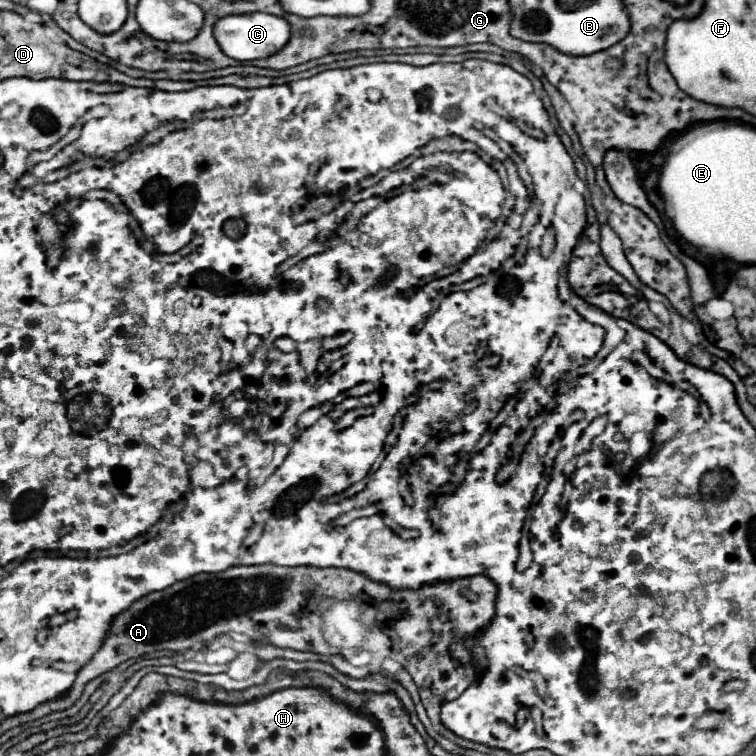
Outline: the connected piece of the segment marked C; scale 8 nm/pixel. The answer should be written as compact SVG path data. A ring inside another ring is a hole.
M251 12L251 14L229 14L219 18L213 24L213 36L221 48L221 52L225 52L227 56L245 62L245 60L257 60L257 58L267 58L275 52L279 52L289 36L291 36L291 28L289 22L285 18L273 16L273 14L265 14L265 12Z

